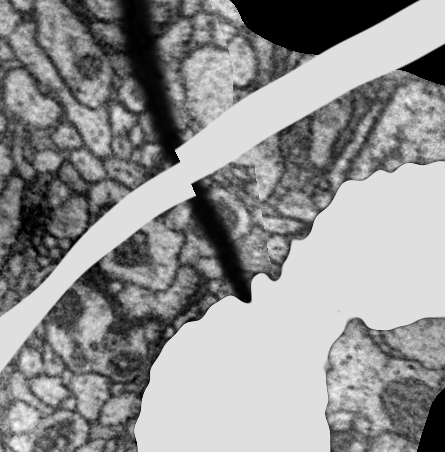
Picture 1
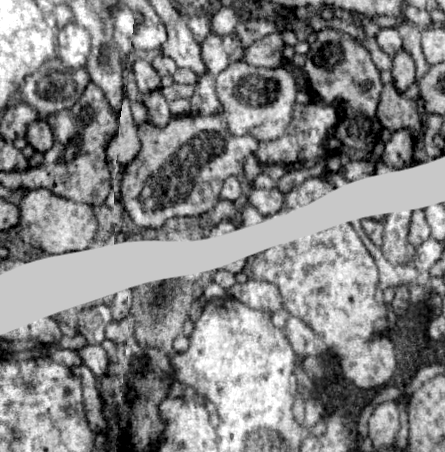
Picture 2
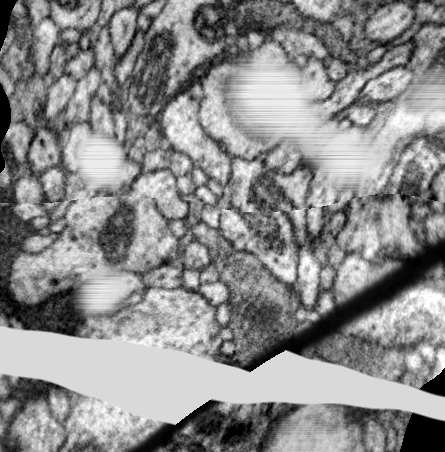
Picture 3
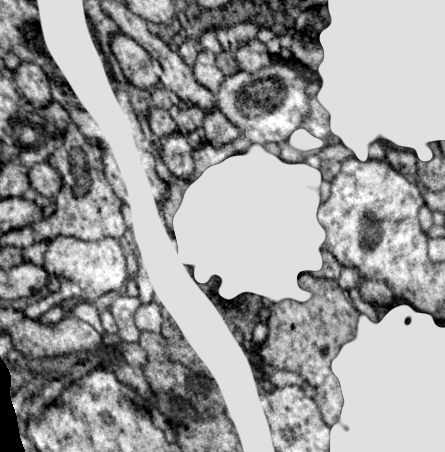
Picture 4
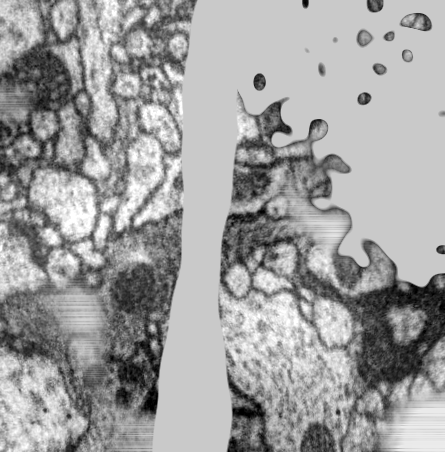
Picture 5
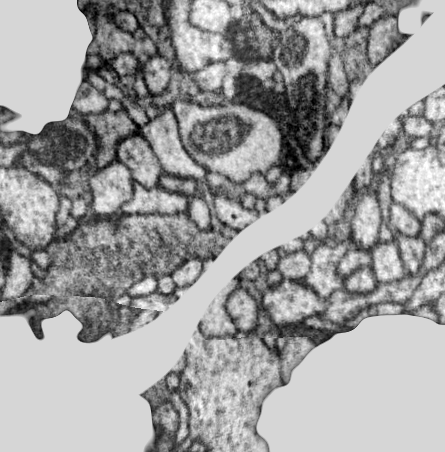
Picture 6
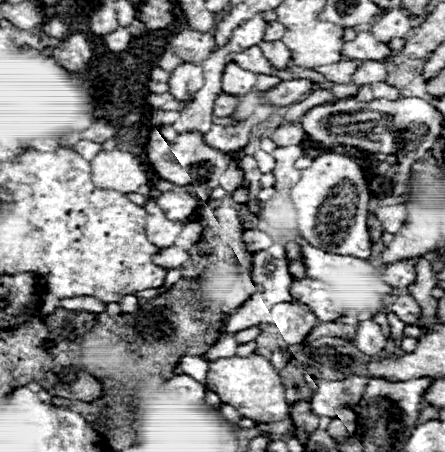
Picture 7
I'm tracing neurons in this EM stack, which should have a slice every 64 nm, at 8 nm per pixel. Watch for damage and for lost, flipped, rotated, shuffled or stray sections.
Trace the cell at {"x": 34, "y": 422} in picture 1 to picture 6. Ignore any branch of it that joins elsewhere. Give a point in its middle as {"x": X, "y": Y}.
{"x": 440, "y": 103}

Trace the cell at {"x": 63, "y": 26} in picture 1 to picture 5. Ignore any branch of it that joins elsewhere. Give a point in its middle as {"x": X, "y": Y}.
{"x": 138, "y": 43}

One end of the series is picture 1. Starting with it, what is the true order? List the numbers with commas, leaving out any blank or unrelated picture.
1, 2, 4, 3, 5, 7, 6

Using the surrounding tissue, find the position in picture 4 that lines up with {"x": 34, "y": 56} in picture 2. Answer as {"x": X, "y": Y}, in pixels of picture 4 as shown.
{"x": 3, "y": 108}

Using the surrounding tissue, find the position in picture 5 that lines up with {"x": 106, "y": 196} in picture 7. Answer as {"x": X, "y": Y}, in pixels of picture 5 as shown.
{"x": 310, "y": 331}

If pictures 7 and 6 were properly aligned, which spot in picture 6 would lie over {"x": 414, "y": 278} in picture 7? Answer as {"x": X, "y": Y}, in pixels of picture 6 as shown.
{"x": 152, "y": 56}

